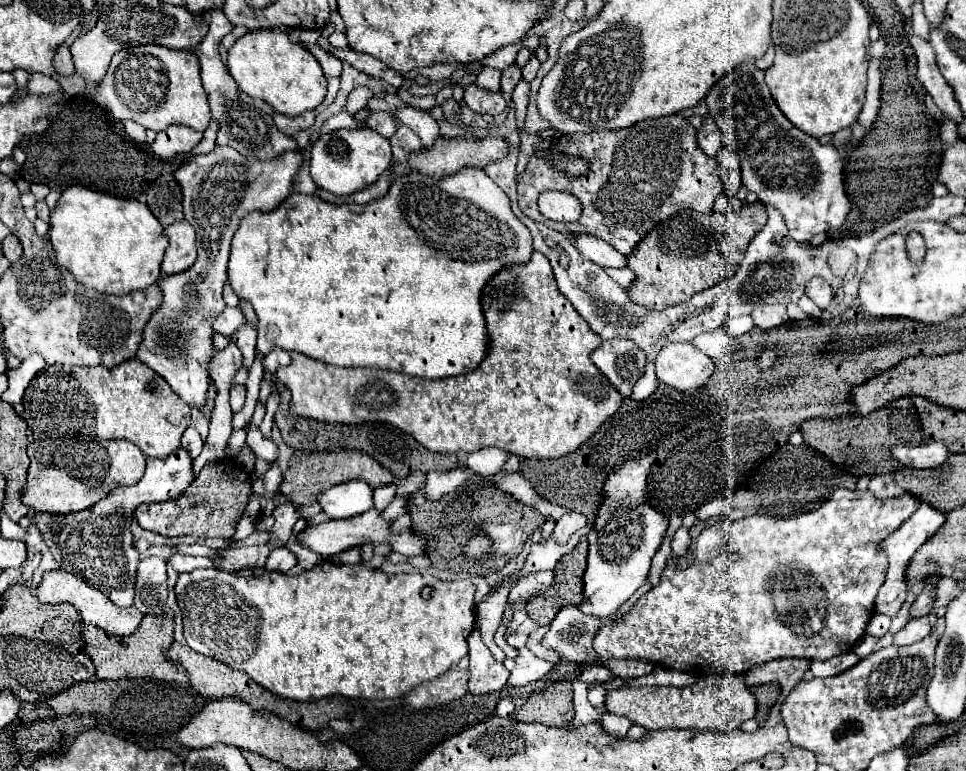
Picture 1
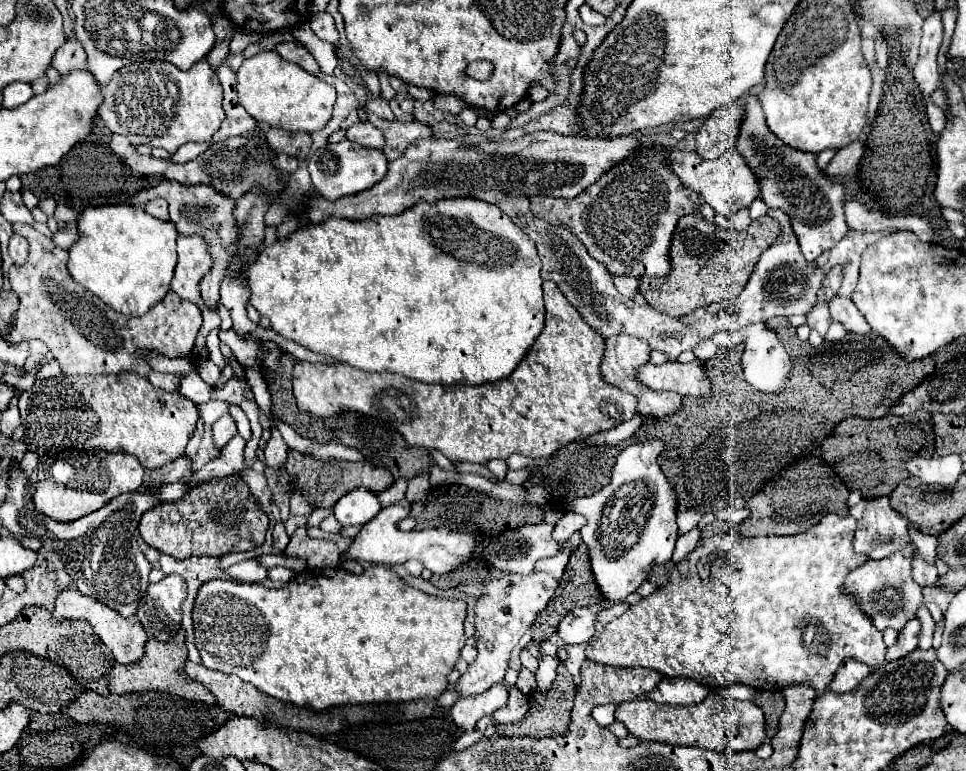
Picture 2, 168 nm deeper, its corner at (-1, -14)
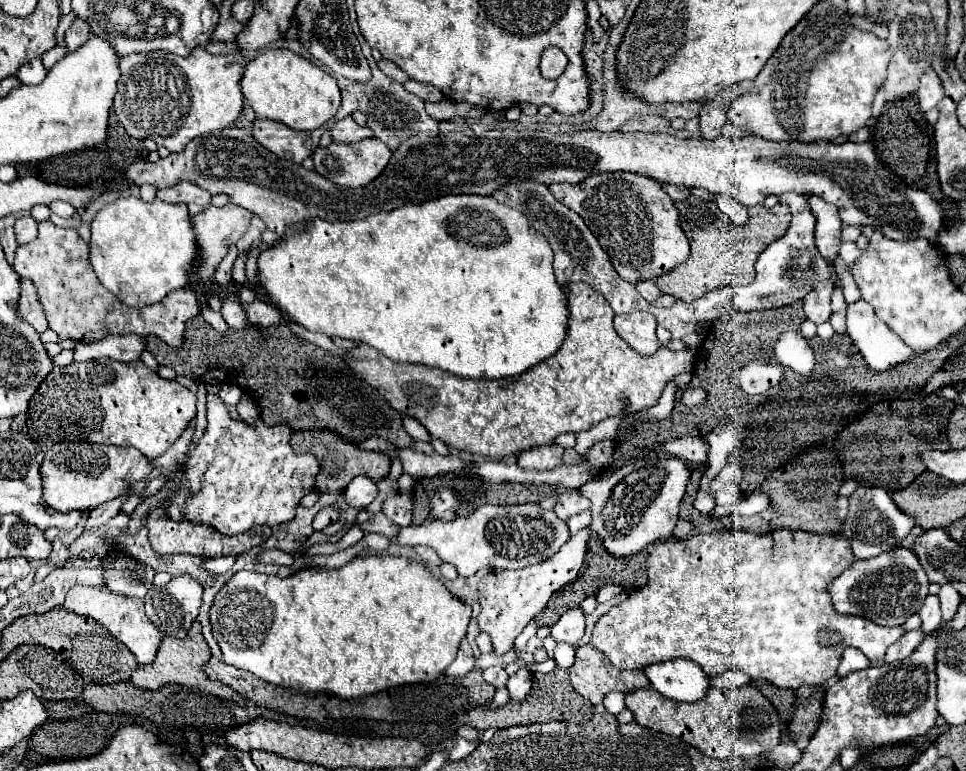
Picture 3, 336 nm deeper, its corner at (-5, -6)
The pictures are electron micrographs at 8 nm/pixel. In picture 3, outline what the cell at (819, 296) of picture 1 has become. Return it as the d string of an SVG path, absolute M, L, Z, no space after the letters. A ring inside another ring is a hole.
M862 299L848 305L848 335L854 341L854 345L858 347L858 351L862 353L862 357L866 359L868 367L876 369L876 371L886 371L914 355L914 351L884 321L880 321L876 317L874 309Z

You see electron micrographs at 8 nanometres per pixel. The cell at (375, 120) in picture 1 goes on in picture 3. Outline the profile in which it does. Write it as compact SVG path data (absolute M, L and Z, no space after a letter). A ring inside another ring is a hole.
M346 117L342 121L338 121L332 127L332 139L334 141L344 141L344 143L354 143L354 141L362 141L366 137L374 137L374 131L370 131L368 127L358 125L352 117Z

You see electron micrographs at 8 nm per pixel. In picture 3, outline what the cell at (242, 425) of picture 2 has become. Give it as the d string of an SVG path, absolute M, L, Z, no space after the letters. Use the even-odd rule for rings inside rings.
M224 383L224 387L220 389L220 399L226 403L226 405L230 405L230 407L236 407L238 403L240 403L240 399L244 397L244 393L236 387L236 385L228 385L228 383Z

